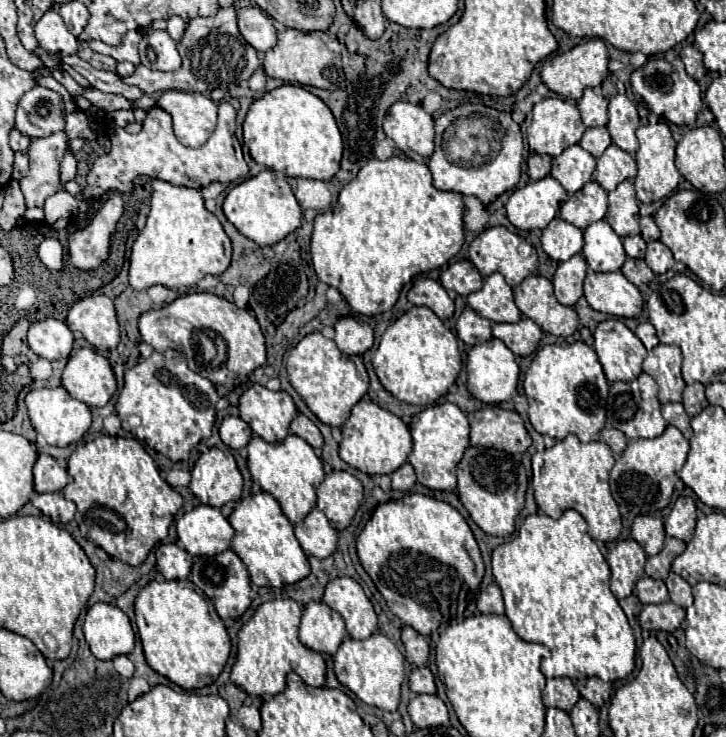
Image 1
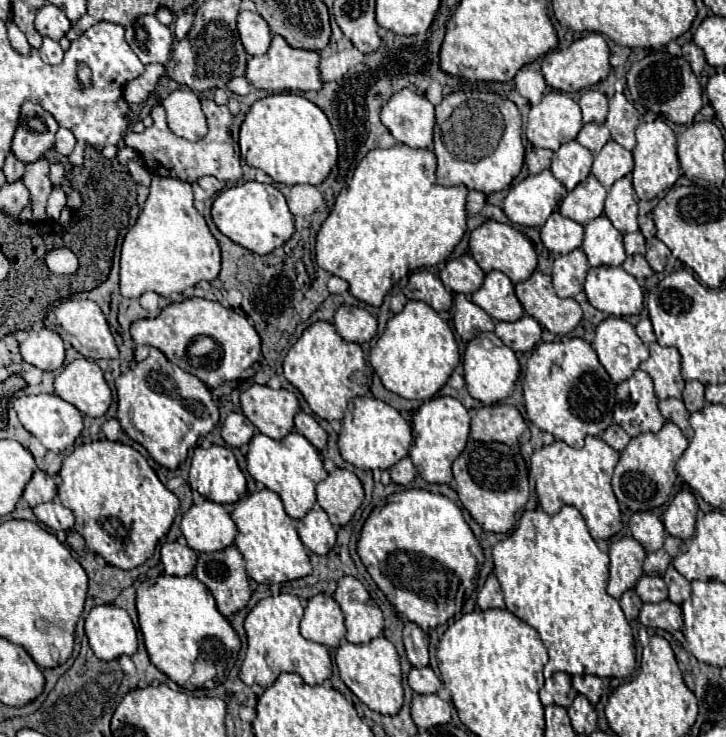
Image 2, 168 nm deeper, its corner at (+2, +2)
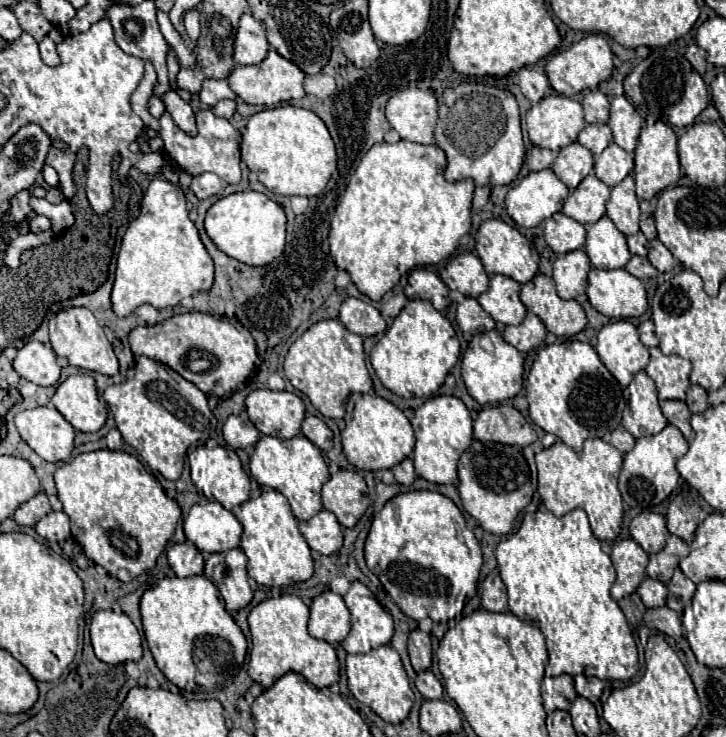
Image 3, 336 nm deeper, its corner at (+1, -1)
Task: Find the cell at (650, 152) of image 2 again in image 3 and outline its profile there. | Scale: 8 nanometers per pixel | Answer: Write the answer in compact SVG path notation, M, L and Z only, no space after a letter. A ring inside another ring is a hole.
M656 121L654 125L646 125L642 129L640 139L638 139L638 147L634 151L634 181L636 181L636 195L640 199L652 199L662 189L676 185L678 179L682 177L676 141L678 141L678 137L672 131L672 127L662 121Z

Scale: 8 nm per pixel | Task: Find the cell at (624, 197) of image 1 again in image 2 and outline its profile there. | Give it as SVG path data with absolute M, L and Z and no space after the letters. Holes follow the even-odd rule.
M631 176L619 178L607 198L605 198L605 216L621 232L637 232L637 200L631 184Z

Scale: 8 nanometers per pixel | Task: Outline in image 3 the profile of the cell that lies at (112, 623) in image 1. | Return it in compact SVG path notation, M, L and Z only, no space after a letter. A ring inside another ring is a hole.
M96 611L90 623L90 639L98 659L120 665L142 657L142 639L126 613Z

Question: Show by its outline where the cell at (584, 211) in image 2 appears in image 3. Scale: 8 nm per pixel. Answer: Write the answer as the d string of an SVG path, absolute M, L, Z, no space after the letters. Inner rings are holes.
M592 173L568 197L568 203L564 203L562 213L576 219L582 225L592 225L606 213L608 197L610 197L610 187L604 185Z

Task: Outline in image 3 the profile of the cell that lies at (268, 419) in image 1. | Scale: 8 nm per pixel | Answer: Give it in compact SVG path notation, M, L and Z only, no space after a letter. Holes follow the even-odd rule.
M256 389L246 397L246 413L262 435L290 439L300 433L306 407L294 393Z

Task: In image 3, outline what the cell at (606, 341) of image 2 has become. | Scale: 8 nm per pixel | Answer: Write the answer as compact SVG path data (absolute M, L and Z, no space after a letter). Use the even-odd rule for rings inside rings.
M630 321L604 325L598 333L596 353L622 387L628 387L632 377L648 365L648 347L642 345L636 327Z

